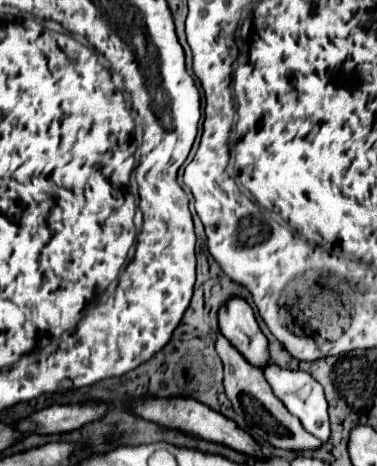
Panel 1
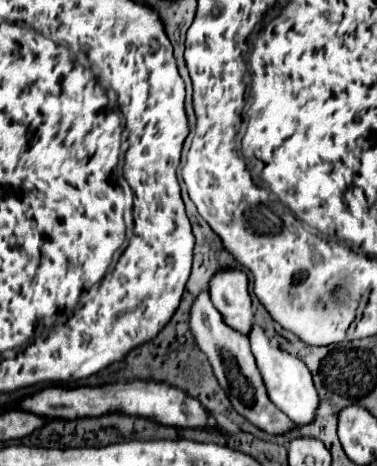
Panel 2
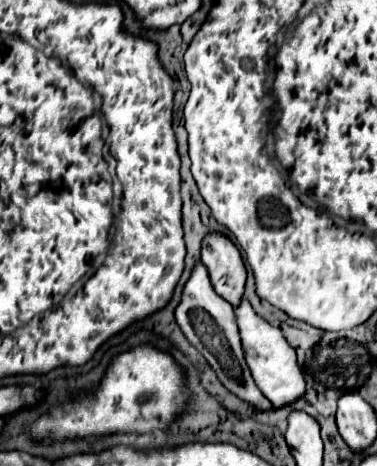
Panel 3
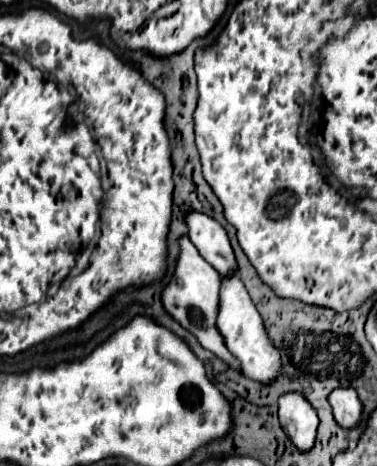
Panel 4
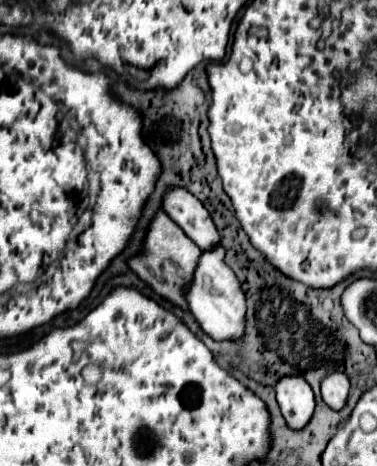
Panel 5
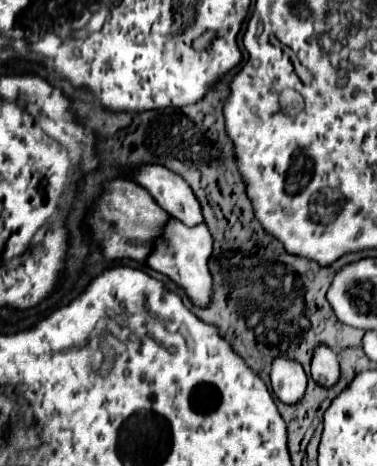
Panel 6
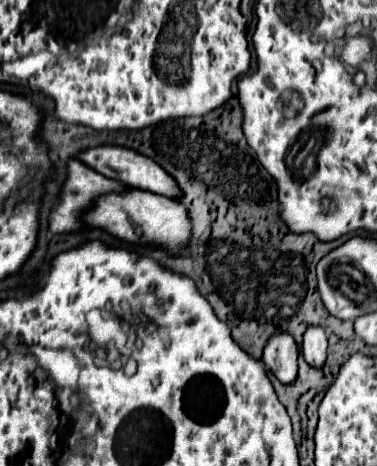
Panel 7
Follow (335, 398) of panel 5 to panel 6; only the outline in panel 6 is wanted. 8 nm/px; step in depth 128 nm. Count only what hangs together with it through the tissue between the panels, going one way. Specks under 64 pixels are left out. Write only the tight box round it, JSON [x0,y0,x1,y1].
[312,346,340,388]

